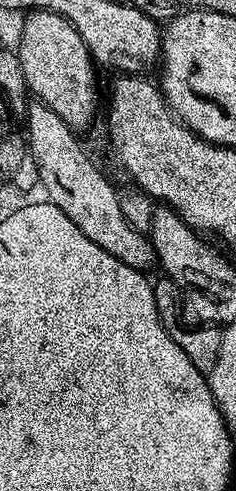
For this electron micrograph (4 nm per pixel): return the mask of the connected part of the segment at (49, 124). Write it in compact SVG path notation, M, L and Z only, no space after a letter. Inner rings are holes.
M39 102L29 103L26 122L27 151L30 153L31 163L36 163L35 171L39 179L46 184L51 203L56 204L58 210L62 210L62 214L66 214L66 218L70 218L70 222L74 222L74 226L78 226L78 230L82 230L82 234L90 238L90 242L98 242L98 246L102 246L106 254L114 254L118 262L126 262L126 266L141 270L148 270L151 264L155 265L156 251L152 249L151 239L145 233L134 230L130 222L126 222L126 214L122 214L120 205L121 193L116 192L115 186L100 173L99 166L88 157L87 150L80 145L80 140L76 137L79 135L73 128L66 126L66 122L62 122L62 118L58 118L58 114L50 110L50 106Z

